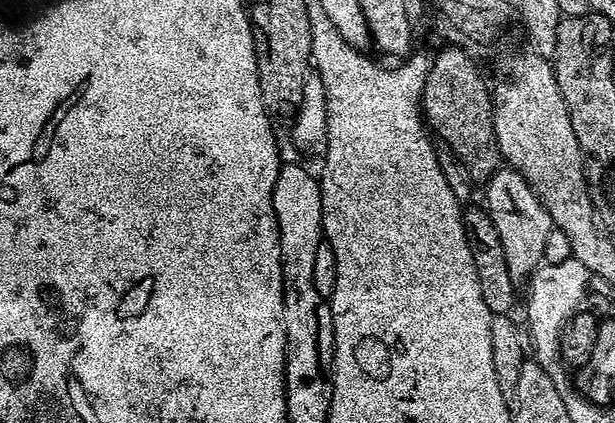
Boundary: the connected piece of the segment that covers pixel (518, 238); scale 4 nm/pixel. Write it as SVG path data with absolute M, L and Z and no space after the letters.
M498 169L484 183L484 207L496 225L496 233L500 233L500 245L504 245L504 258L508 260L508 273L512 273L516 281L526 281L543 266L546 242L550 239L550 231L555 230L555 225L546 211L546 206L536 197L526 178L519 171L505 170Z

